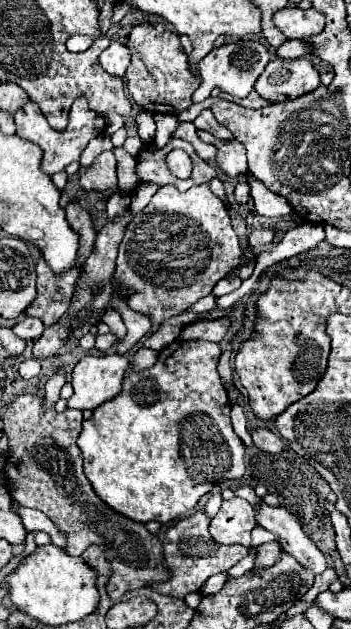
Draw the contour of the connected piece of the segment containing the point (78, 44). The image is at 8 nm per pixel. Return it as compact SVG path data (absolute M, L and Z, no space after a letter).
M71 36L69 40L67 40L67 48L71 50L71 52L79 52L79 50L85 50L85 48L89 48L89 44L93 44L89 38L83 38L83 36Z

